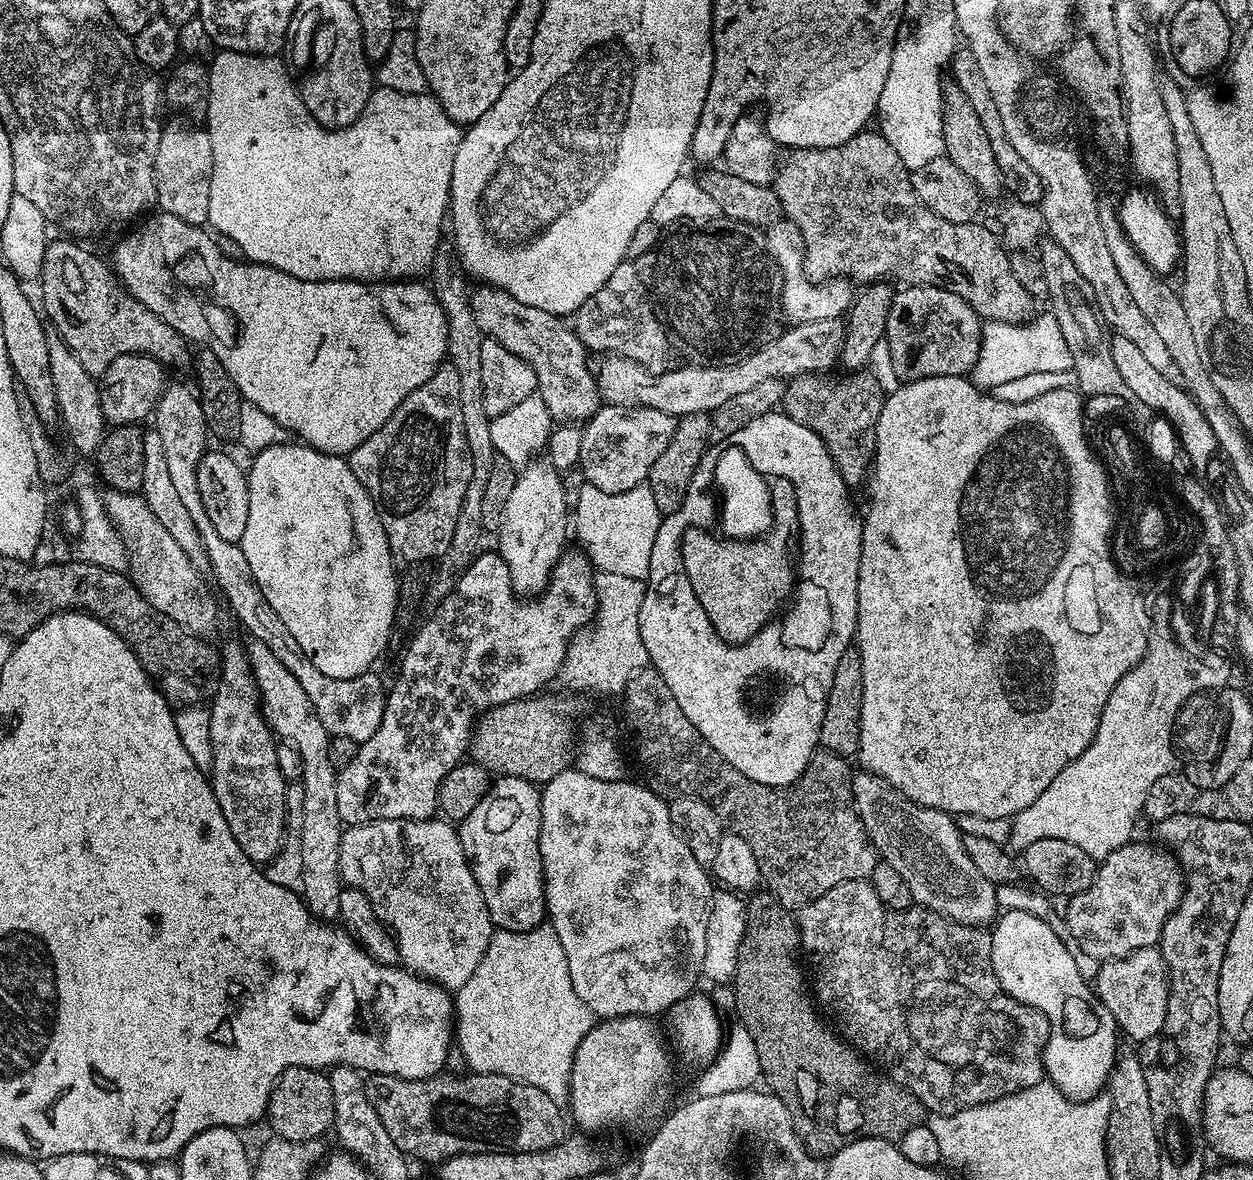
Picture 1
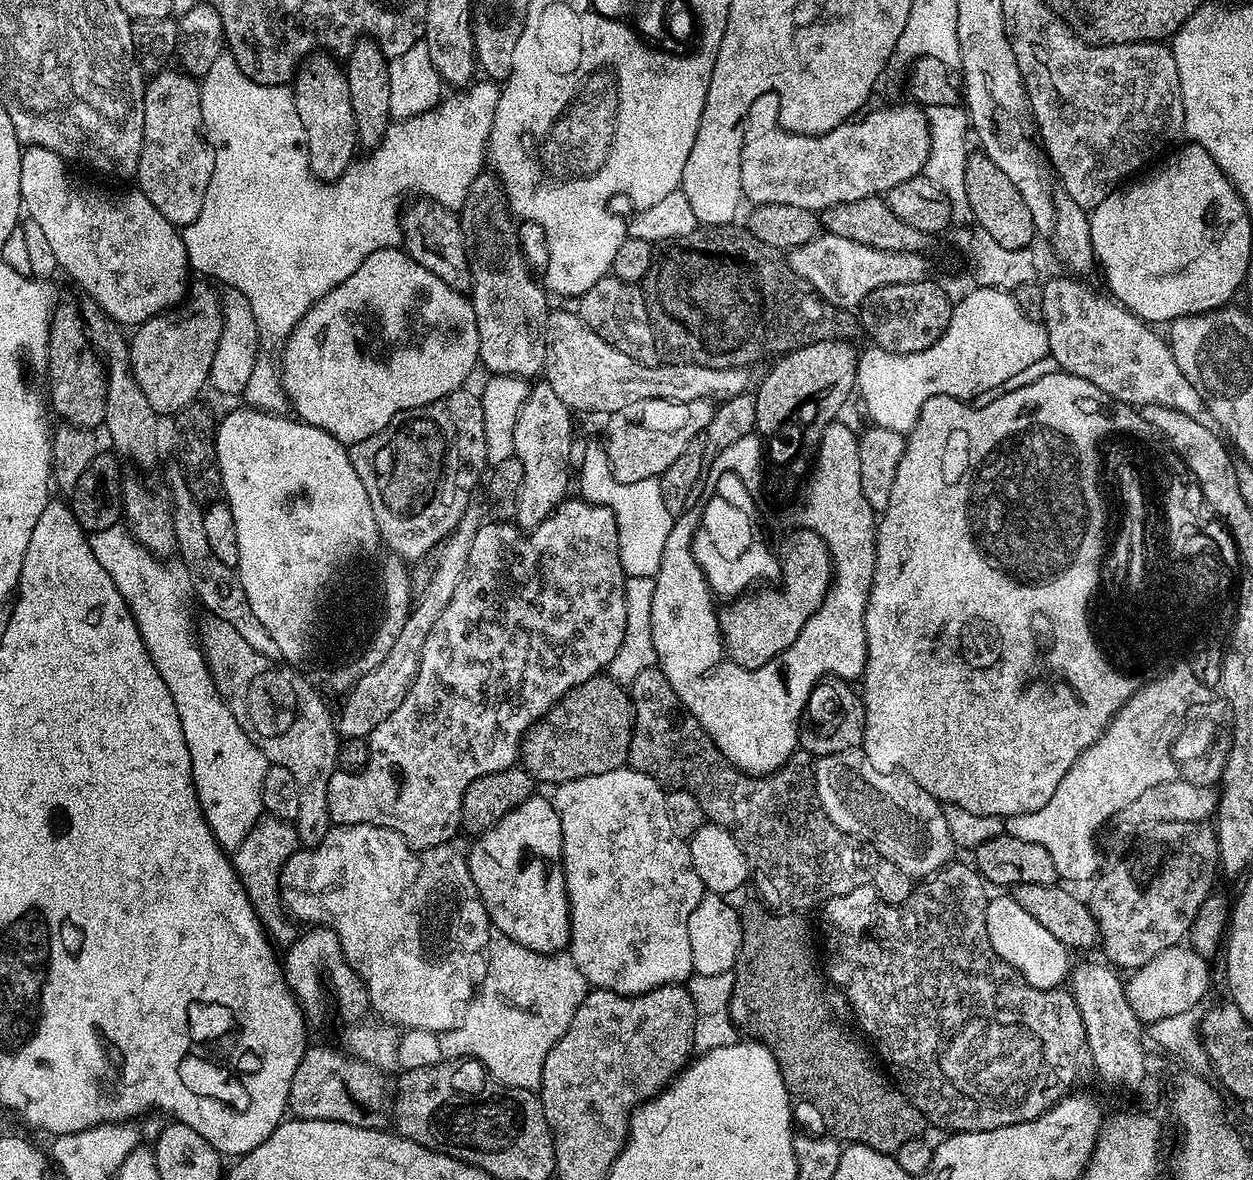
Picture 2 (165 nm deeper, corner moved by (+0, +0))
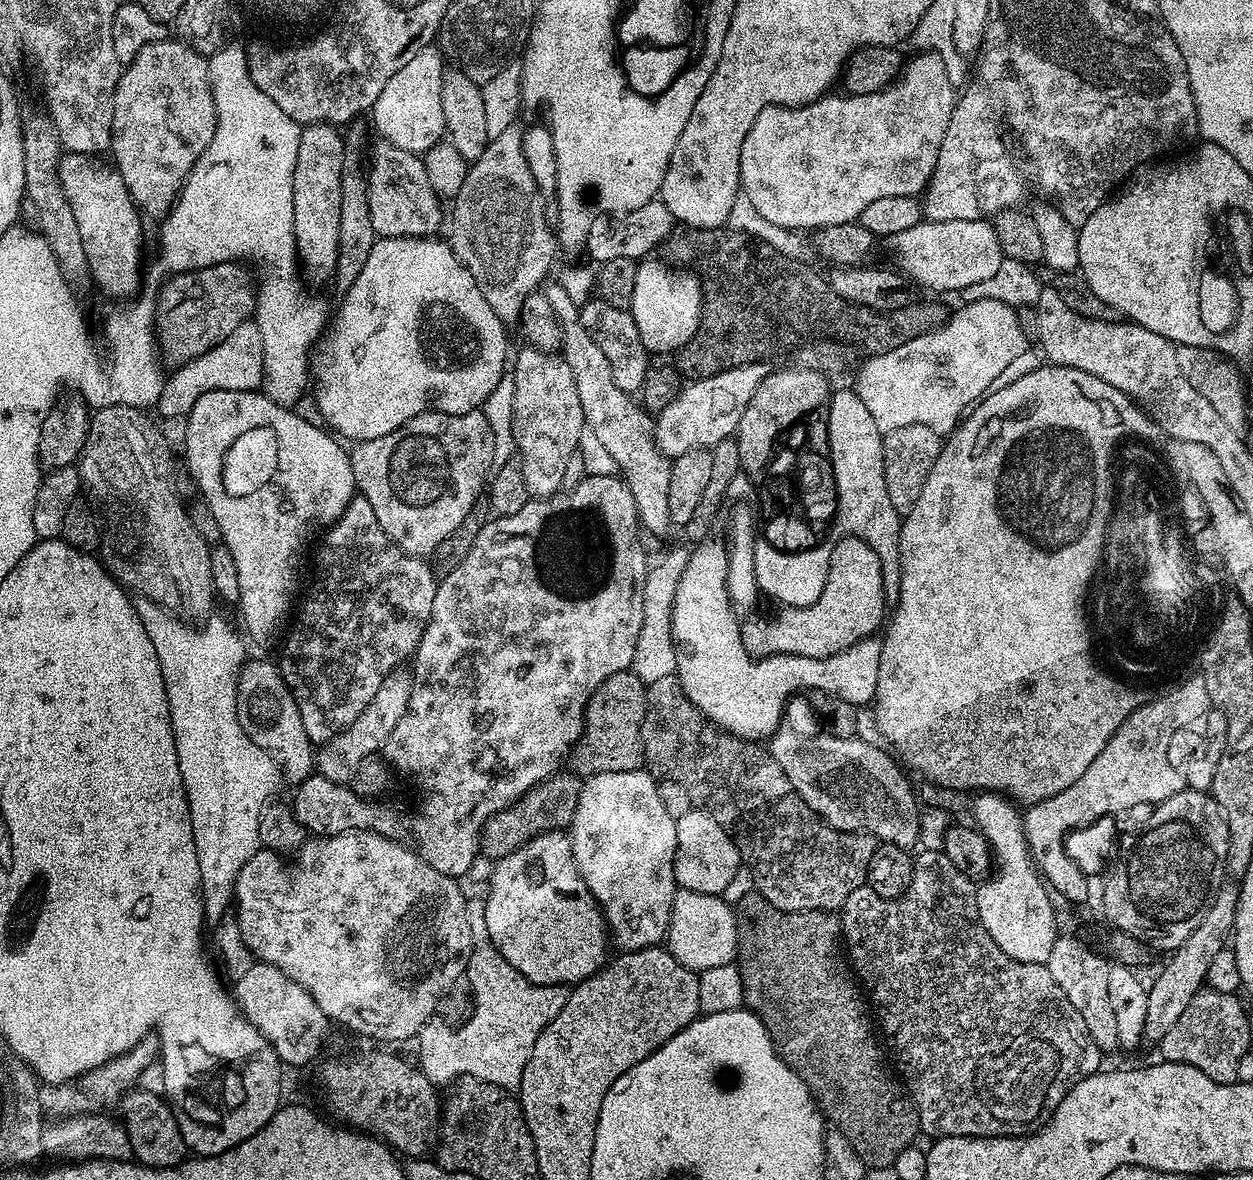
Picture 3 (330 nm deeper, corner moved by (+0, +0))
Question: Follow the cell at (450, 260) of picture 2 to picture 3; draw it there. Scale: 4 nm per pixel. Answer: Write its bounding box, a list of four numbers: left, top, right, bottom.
[367,142,446,237]

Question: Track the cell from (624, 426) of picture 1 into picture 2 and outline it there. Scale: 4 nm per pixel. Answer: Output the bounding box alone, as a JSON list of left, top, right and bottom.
[602,400,717,483]

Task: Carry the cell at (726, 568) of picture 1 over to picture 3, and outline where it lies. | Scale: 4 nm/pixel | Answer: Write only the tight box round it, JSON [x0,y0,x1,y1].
[740,536,886,660]

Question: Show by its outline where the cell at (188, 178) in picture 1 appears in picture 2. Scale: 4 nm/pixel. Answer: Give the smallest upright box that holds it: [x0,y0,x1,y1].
[134,70,214,226]

